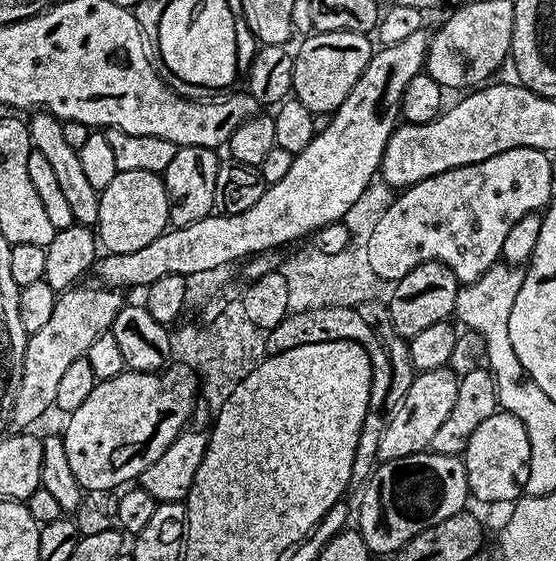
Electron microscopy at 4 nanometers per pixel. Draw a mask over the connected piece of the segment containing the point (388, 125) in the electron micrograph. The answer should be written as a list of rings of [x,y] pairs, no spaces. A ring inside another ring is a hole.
[[[421,30],[408,35],[403,42],[377,47],[362,78],[358,78],[358,82],[354,82],[354,90],[346,94],[346,102],[342,102],[342,106],[338,106],[332,113],[330,126],[326,126],[326,130],[317,132],[310,146],[306,146],[306,150],[293,155],[290,170],[286,170],[286,175],[279,182],[267,185],[262,198],[258,198],[258,202],[254,202],[250,210],[233,216],[213,214],[198,222],[190,222],[190,226],[169,227],[168,231],[154,238],[150,246],[142,246],[142,250],[130,250],[130,254],[113,252],[101,255],[94,265],[94,276],[96,272],[97,278],[100,279],[97,281],[113,290],[125,290],[124,288],[143,289],[147,285],[158,282],[158,278],[166,278],[170,274],[193,278],[192,276],[198,275],[199,272],[212,272],[223,264],[232,264],[235,260],[243,261],[245,258],[268,254],[273,251],[271,248],[292,244],[303,236],[311,237],[322,226],[341,223],[345,219],[344,215],[363,198],[364,191],[371,186],[375,176],[377,179],[381,171],[386,142],[398,126],[402,94],[406,90],[406,85],[410,83],[410,78],[425,71],[429,39],[429,33]]]

